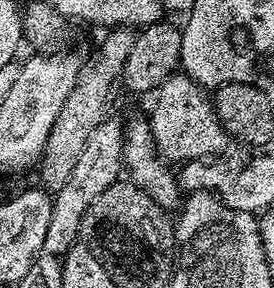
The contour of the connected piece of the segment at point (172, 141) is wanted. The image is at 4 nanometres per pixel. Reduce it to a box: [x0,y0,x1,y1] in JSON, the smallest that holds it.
[148,73,228,161]

